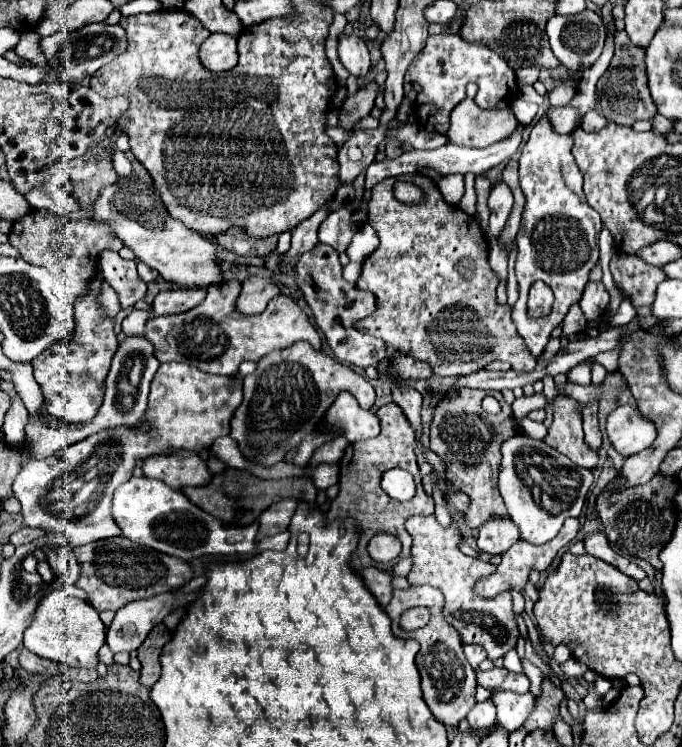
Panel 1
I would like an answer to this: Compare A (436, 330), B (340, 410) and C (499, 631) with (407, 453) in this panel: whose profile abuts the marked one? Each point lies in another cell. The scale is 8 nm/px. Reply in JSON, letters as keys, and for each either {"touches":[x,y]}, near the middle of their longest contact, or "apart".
{"A":"apart","B":{"touches":[373,436]},"C":{"touches":[409,532]}}

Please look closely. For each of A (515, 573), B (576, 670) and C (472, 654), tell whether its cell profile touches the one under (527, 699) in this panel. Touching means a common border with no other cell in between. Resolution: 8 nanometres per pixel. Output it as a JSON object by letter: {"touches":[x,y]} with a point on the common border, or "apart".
{"A":"apart","B":"apart","C":"apart"}

